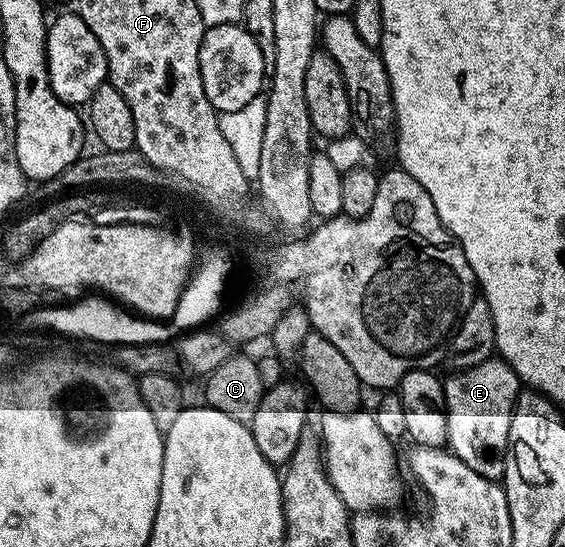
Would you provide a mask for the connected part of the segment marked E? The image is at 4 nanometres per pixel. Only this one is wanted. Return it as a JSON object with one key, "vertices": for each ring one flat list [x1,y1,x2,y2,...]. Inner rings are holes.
{"vertices":[[492,358,448,377,443,380,443,397,447,400,446,447,477,474,502,481,511,419,521,391,519,375,502,358]]}

